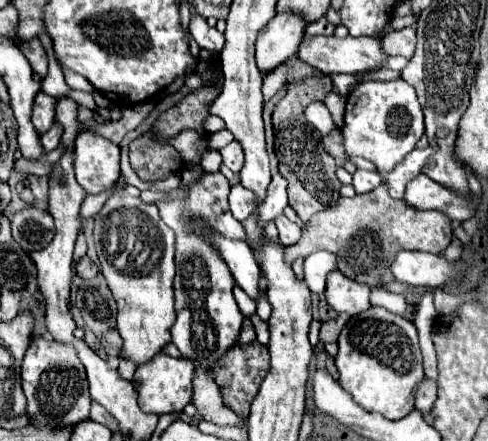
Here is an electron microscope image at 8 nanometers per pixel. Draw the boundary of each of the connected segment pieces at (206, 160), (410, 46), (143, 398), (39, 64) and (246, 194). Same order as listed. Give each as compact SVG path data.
M207 149L201 157L201 167L207 171L207 173L217 173L219 171L219 165L221 165L221 153L219 151L213 151L213 149Z
M405 27L399 31L391 31L381 43L383 43L383 51L387 51L389 55L411 57L415 51L415 29Z
M157 353L149 363L143 363L137 367L133 383L139 393L139 405L147 413L163 415L173 411L183 411L187 403L191 403L193 397L193 377L195 367L193 363L187 363L187 359L173 359L165 353Z
M29 39L29 41L21 43L19 49L27 57L27 61L31 63L33 73L45 77L47 75L47 55L45 55L45 51L41 47L41 41L39 39Z
M235 185L231 187L231 193L229 193L229 207L233 217L237 221L243 221L247 219L247 215L251 215L251 209L255 209L255 197L251 195L251 191L243 189L241 185Z

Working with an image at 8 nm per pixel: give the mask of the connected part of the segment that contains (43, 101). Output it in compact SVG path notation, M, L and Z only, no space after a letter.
M43 91L37 93L31 121L35 123L35 129L37 129L41 135L55 123L55 105L57 105L57 97L45 95Z

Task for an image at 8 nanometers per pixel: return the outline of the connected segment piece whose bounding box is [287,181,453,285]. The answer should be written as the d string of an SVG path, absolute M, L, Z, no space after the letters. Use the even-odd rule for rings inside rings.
M383 181L379 187L375 187L369 193L355 195L355 197L339 197L335 205L329 209L317 213L307 221L303 227L303 239L295 243L295 247L287 247L287 263L293 263L297 257L307 257L319 249L327 249L339 257L339 271L343 271L347 277L359 281L359 283L373 283L373 285L383 285L391 281L389 265L391 257L403 249L411 251L427 251L427 253L443 253L447 245L451 243L453 231L451 231L451 221L443 211L421 211L411 205L407 205L403 199L391 199L389 197L389 187Z

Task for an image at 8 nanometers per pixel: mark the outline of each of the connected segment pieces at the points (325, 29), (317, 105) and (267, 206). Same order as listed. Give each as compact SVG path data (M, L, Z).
M322 17L318 21L308 24L305 28L305 36L311 37L316 35L326 35L331 36L334 34L335 26L333 26L329 21Z
M313 101L307 105L305 109L305 119L323 135L327 137L333 129L335 129L335 123L333 123L333 117L327 109L327 105L323 101Z
M275 173L267 191L267 197L263 201L263 207L259 207L259 219L263 227L273 221L277 215L283 213L287 207L287 179L283 179L281 173Z

